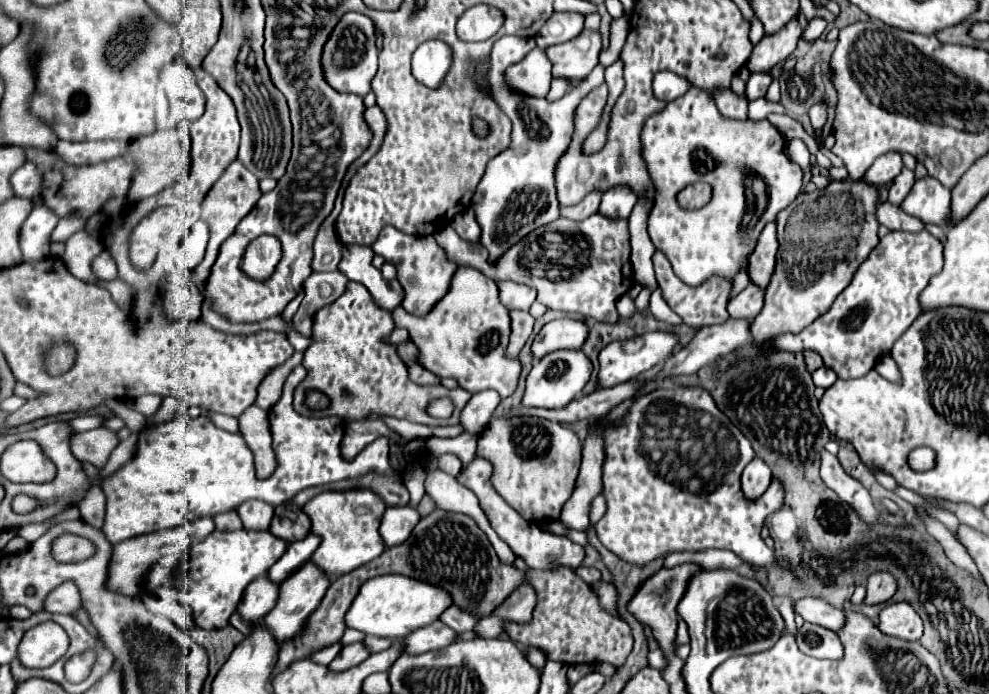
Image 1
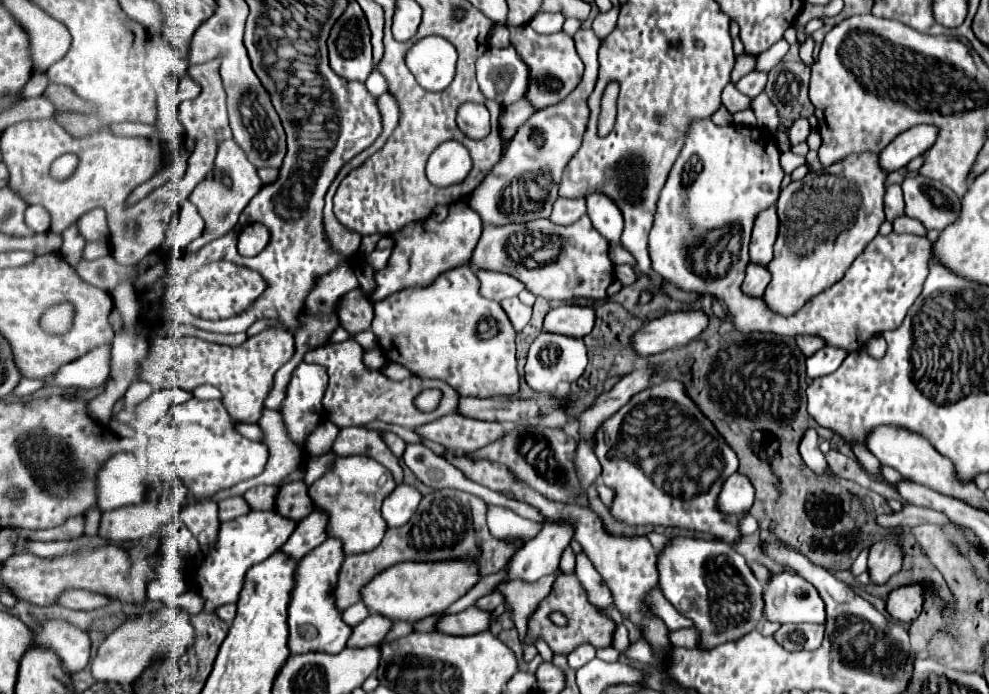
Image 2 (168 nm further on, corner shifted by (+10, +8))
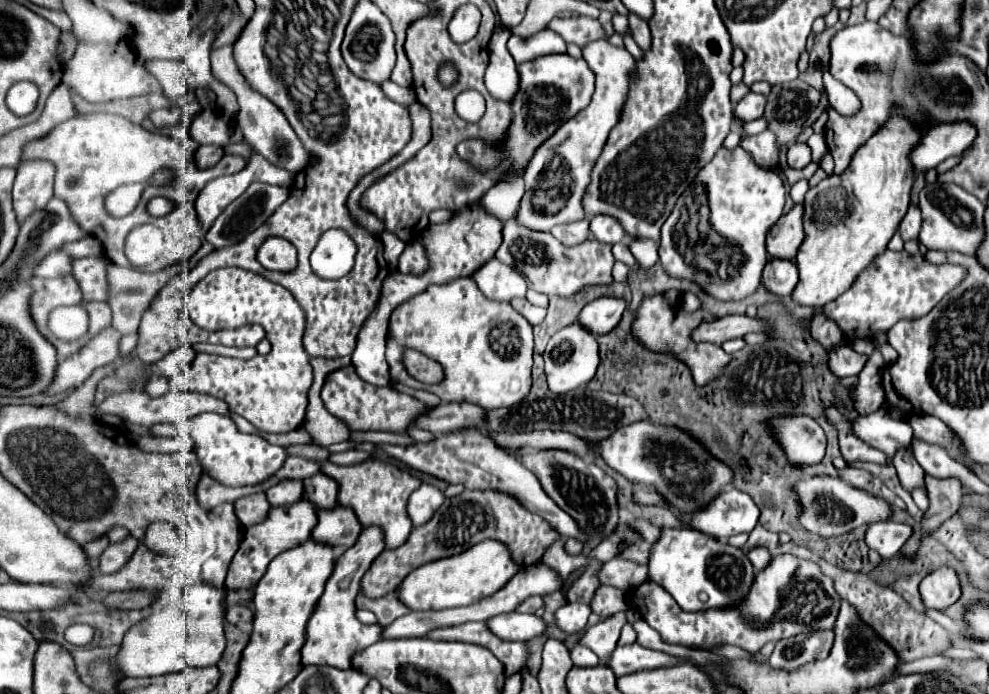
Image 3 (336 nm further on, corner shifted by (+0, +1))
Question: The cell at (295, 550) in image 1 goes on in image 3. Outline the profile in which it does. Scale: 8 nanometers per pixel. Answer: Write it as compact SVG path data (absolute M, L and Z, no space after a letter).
M335 506L331 510L317 510L317 526L313 528L311 538L327 546L345 546L349 548L361 534L361 524L355 518L353 510Z

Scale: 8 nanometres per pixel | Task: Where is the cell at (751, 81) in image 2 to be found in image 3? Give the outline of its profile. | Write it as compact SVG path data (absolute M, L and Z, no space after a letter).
M749 92L749 94L735 106L735 116L743 118L745 122L755 120L755 118L763 116L763 112L765 112L765 104L767 104L767 98L765 98L763 94Z

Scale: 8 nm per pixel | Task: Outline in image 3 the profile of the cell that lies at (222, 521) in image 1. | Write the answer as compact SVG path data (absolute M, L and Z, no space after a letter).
M263 492L239 498L233 506L235 506L235 514L237 514L239 522L245 528L249 528L249 526L253 526L257 522L263 522L265 516L267 516L267 512L269 512L269 508L271 508Z

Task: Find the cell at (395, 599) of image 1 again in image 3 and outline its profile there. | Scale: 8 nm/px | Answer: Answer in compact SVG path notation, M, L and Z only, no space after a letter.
M485 540L471 546L459 556L451 556L451 558L429 562L427 566L419 566L419 570L413 570L401 582L401 586L397 588L397 596L409 610L415 610L415 612L469 606L479 602L481 598L495 594L499 588L507 584L507 580L517 570L519 568L511 560L511 554L505 544L495 540Z

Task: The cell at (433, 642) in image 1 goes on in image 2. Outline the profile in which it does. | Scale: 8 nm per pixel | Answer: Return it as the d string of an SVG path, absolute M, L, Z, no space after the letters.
M471 605L457 615L443 617L437 629L445 631L447 635L475 635L475 633L489 631L491 623L493 623L491 611L483 611L477 605Z

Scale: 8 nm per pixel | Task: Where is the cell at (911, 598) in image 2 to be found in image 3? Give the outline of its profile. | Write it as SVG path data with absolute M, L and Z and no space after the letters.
M943 566L927 574L919 584L919 594L925 608L935 608L935 610L949 608L961 594L955 570Z

